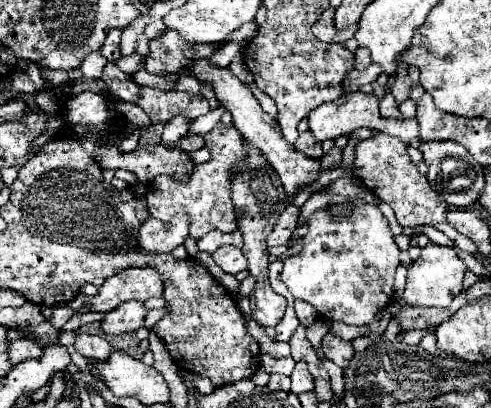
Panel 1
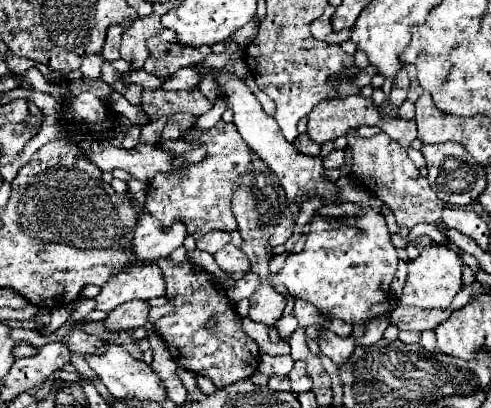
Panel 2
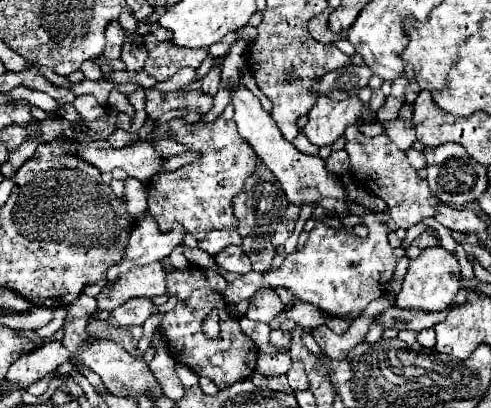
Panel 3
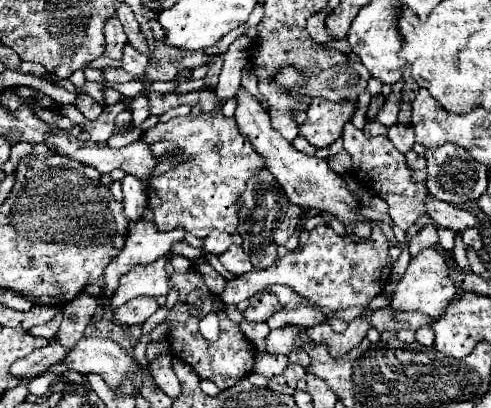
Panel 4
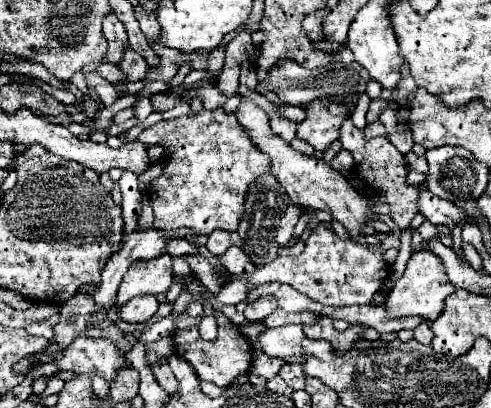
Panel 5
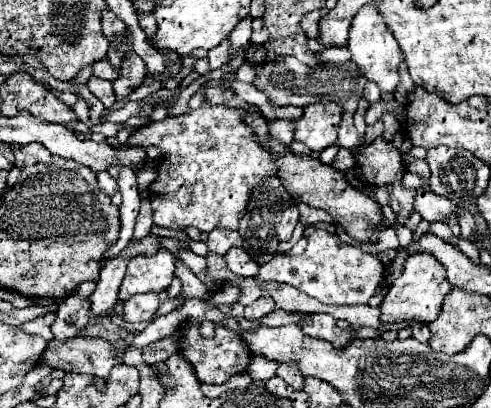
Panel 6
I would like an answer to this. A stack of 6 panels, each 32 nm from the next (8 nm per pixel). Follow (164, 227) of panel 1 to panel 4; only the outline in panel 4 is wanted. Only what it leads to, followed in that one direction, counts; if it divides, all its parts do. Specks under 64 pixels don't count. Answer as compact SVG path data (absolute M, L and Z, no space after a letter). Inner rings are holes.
M138 220L128 234L126 246L120 256L104 270L104 288L100 298L110 298L118 286L118 280L136 264L148 264L170 254L172 246L184 240L186 230L174 228L170 232L160 232L152 220Z

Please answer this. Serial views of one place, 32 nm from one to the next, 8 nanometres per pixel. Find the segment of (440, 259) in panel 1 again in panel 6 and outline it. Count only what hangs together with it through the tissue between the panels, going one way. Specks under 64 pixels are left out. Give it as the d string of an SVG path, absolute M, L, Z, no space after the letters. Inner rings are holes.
M420 252L420 256L408 256L404 264L402 276L390 286L388 294L384 296L382 308L382 322L400 322L400 320L418 320L418 322L432 322L440 314L444 296L452 290L452 284L446 280L444 266L436 262L434 256Z

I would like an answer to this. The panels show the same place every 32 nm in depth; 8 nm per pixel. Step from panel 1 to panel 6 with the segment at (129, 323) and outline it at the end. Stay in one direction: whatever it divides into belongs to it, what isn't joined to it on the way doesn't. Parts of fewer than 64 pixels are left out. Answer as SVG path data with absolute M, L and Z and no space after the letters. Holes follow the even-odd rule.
M154 292L148 294L136 294L128 302L124 302L124 320L126 322L148 322L158 310L158 296Z

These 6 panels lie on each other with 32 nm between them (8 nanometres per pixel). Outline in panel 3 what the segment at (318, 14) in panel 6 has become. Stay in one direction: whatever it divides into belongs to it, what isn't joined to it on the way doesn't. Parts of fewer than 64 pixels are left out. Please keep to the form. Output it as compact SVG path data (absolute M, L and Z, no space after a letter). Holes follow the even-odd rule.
M328 6L320 16L316 16L316 18L310 20L308 30L310 30L310 34L312 34L314 40L326 44L326 42L338 42L338 40L344 40L344 38L346 38L346 32L342 32L342 34L330 32L330 28L328 28L328 16L330 16L332 12L334 12L334 8Z

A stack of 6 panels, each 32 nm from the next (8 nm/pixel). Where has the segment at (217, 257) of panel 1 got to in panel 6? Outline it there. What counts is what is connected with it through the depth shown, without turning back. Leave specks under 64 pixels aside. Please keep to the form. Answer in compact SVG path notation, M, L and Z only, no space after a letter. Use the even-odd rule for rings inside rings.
M230 248L226 254L224 254L224 260L228 264L228 268L232 272L236 272L236 276L254 276L258 272L258 264L242 250L242 248Z

